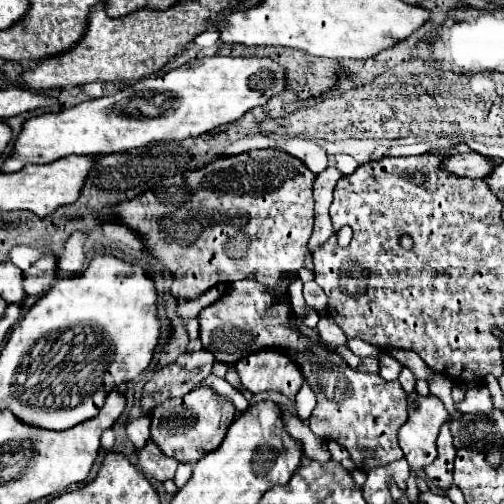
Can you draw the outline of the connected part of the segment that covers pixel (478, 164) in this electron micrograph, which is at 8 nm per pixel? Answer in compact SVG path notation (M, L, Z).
M466 152L466 154L448 156L444 160L444 168L448 168L448 172L466 178L486 178L492 174L496 164L478 152Z

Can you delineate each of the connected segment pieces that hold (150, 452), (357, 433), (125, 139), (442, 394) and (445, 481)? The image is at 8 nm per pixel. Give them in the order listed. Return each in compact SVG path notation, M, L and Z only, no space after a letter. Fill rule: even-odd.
M148 442L146 448L138 450L138 468L150 476L156 478L160 482L174 478L178 462L170 460L168 456L162 456L162 450L158 446L154 446L154 442Z
M298 272L286 274L282 284L276 288L266 288L256 280L232 282L228 290L198 316L202 348L210 348L216 360L228 366L266 346L284 350L290 360L298 364L304 380L316 394L316 408L308 420L308 426L316 436L340 442L350 452L356 468L364 472L400 460L402 450L398 446L396 432L408 420L406 392L398 380L388 382L378 374L352 370L340 354L328 348L328 344L312 340L298 328L290 326L288 320L292 316L292 304L288 286L296 278Z
M206 56L164 76L138 80L134 86L116 94L82 102L58 114L50 112L26 120L14 152L2 164L2 170L18 172L26 164L50 164L70 154L106 156L130 148L144 148L160 140L202 136L222 124L236 122L284 90L288 90L286 70L272 58Z
M434 374L430 380L428 380L428 388L430 388L430 394L438 396L442 400L442 404L446 406L448 414L452 416L454 414L454 400L450 396L452 392L452 380L442 376L442 374Z
M446 422L440 430L440 436L438 436L438 460L434 460L434 464L428 464L424 468L426 476L436 486L440 486L444 492L452 484L454 456L456 456L456 450L454 450L454 446L450 446L450 430L448 430L448 422Z

